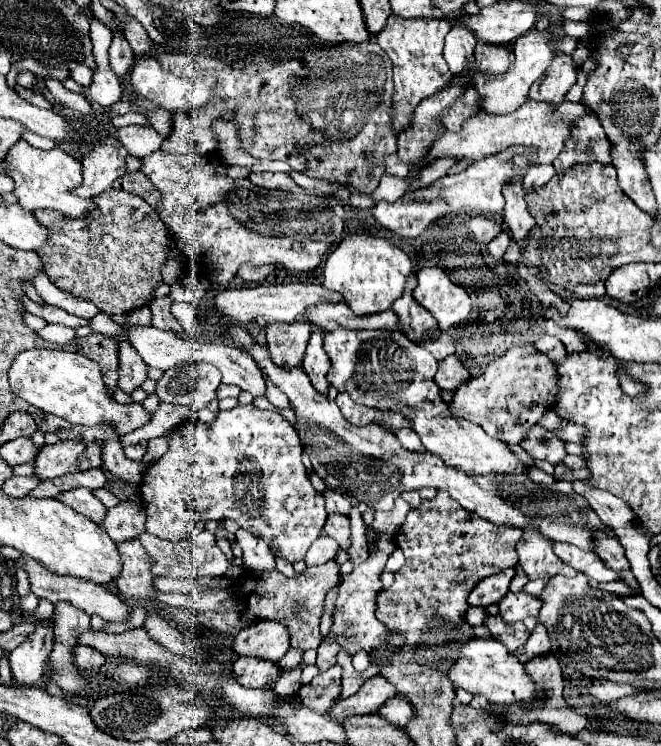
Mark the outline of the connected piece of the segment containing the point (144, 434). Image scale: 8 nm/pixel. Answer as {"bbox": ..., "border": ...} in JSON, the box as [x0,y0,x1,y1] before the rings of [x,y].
{"bbox":[120,403,198,447],"border":[[[160,403],[158,411],[152,415],[152,421],[148,425],[140,427],[138,431],[132,431],[132,433],[120,437],[120,443],[122,443],[122,447],[128,447],[128,445],[138,445],[138,443],[152,439],[152,437],[162,437],[166,431],[178,427],[184,421],[192,421],[196,417],[198,417],[198,413],[190,407]]]}

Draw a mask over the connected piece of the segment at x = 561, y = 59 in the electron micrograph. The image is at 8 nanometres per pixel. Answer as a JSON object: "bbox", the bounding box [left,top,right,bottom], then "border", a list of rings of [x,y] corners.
{"bbox":[530,53,576,103],"border":[[[558,53],[540,81],[532,83],[530,99],[544,103],[562,103],[566,91],[576,83],[576,67],[570,55]]]}

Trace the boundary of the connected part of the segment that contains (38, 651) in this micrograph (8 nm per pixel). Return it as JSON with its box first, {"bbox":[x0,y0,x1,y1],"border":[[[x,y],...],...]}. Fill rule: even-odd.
{"bbox":[10,619,54,685],"border":[[[36,619],[40,627],[10,653],[10,667],[12,675],[20,685],[36,685],[44,673],[46,659],[54,647],[54,629],[52,621],[48,619]]]}

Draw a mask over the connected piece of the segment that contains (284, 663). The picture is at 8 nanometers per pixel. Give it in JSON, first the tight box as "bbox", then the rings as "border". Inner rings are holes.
{"bbox":[275,648,303,669],"border":[[[290,648],[287,653],[277,662],[275,662],[282,669],[289,669],[295,667],[302,660],[303,651],[298,648]]]}

